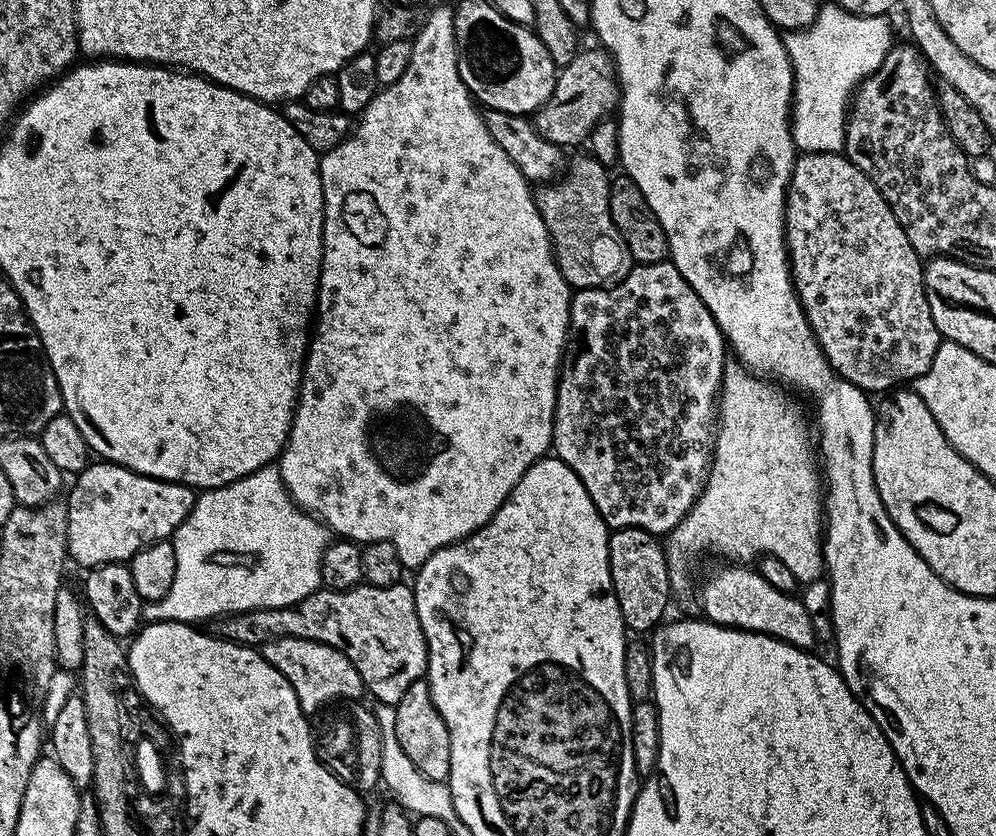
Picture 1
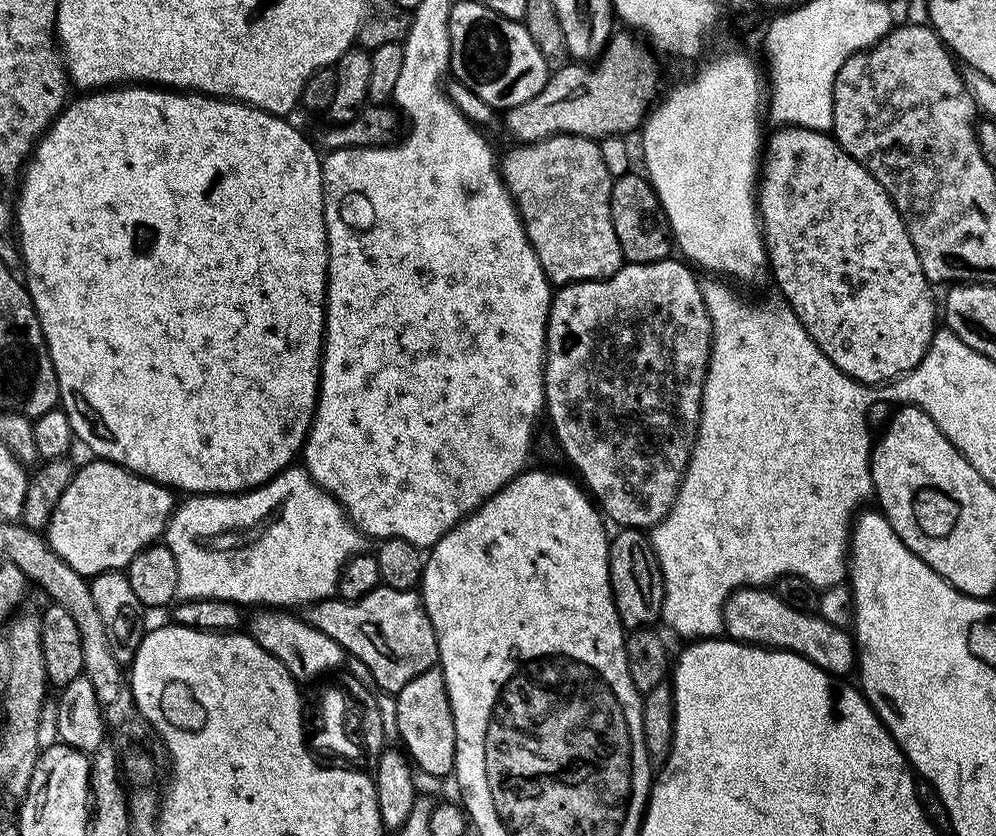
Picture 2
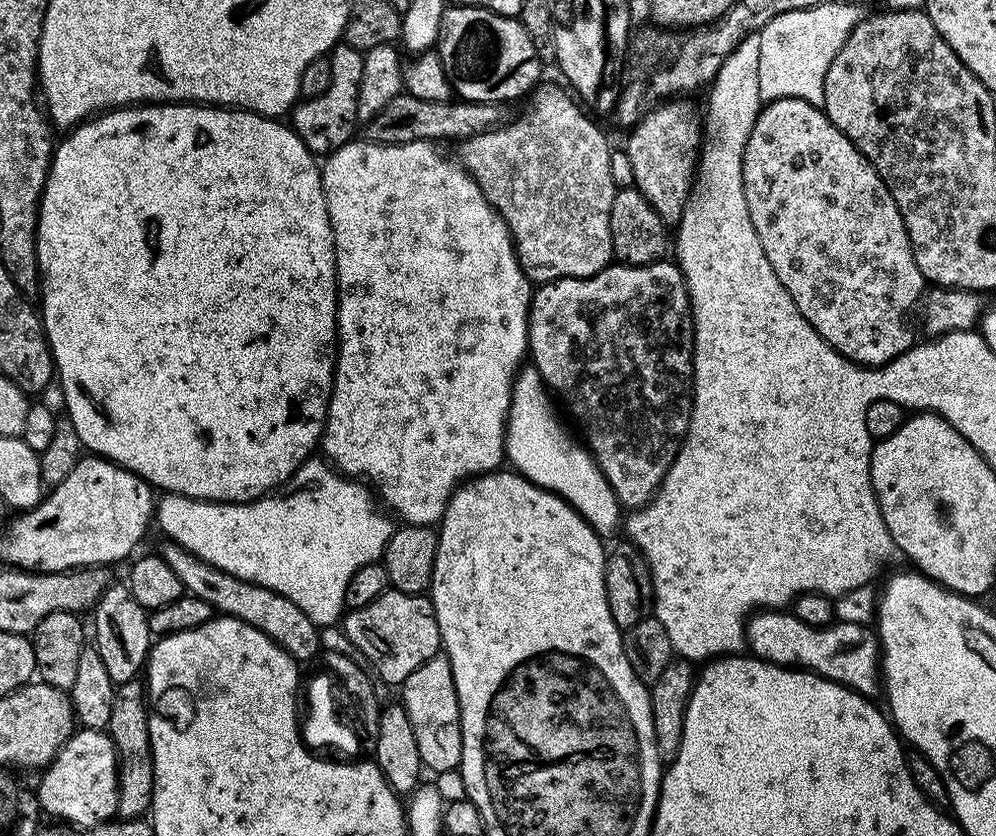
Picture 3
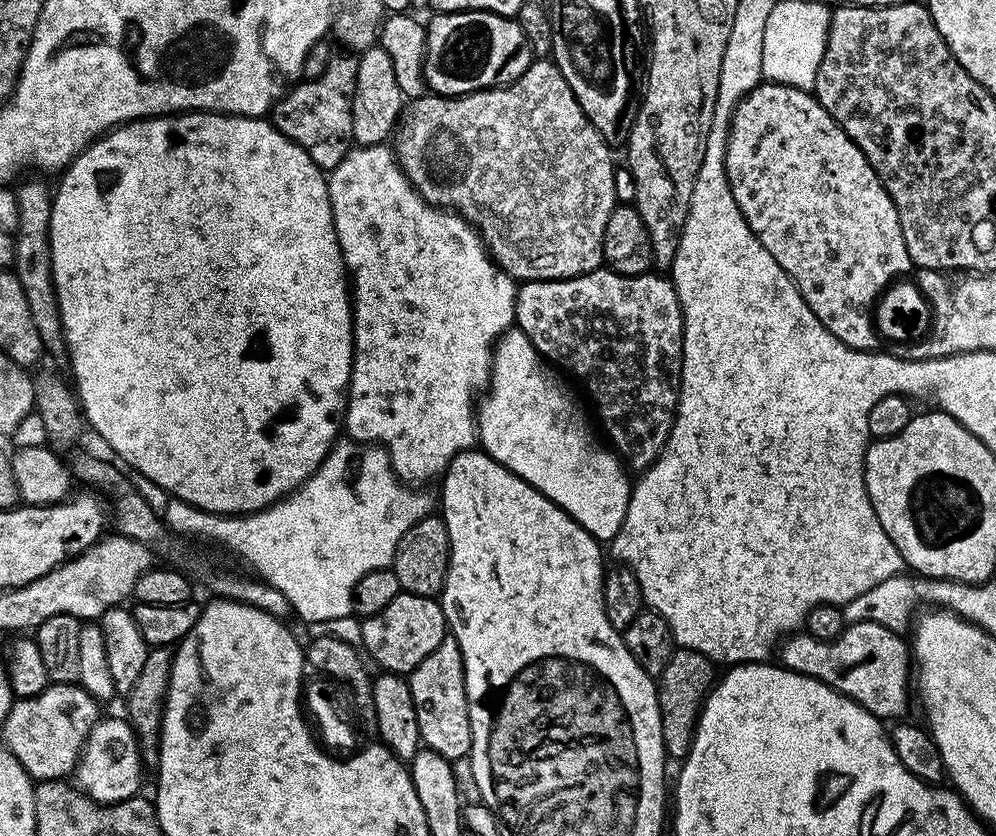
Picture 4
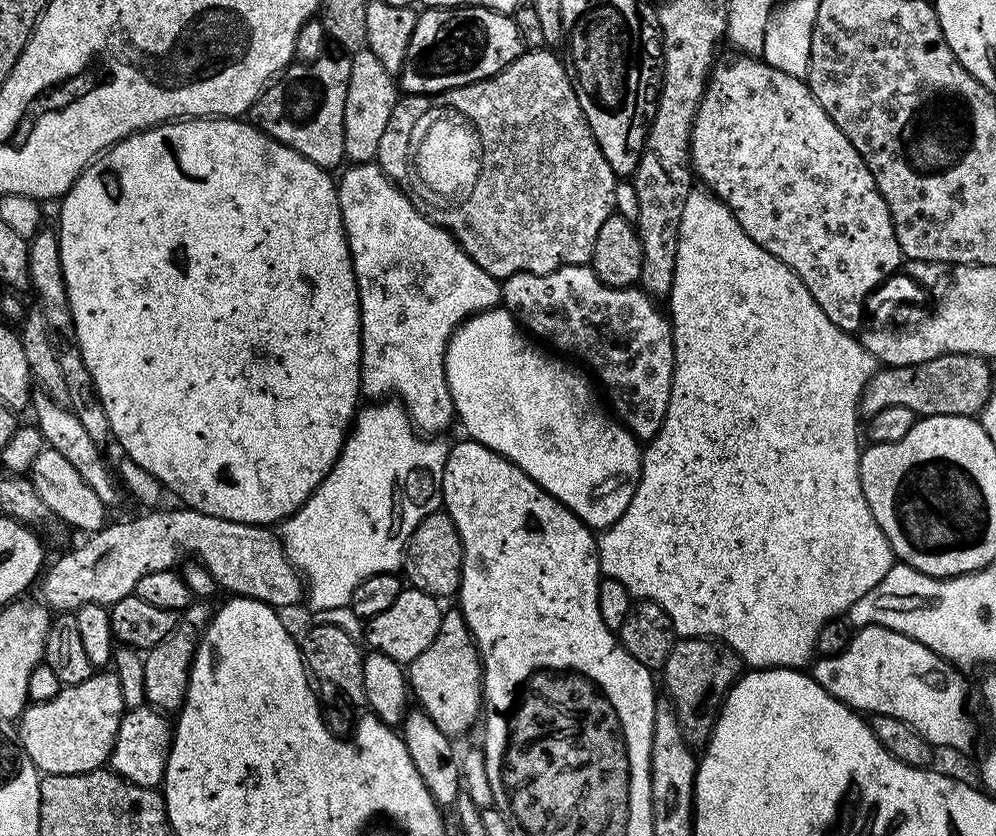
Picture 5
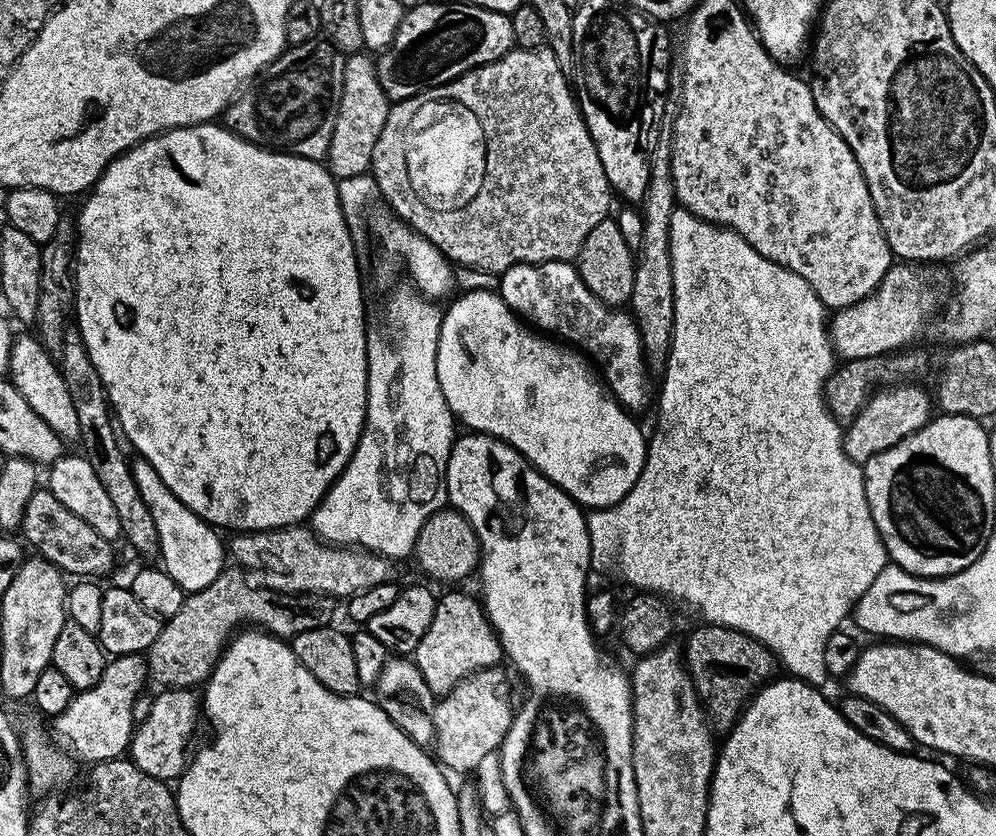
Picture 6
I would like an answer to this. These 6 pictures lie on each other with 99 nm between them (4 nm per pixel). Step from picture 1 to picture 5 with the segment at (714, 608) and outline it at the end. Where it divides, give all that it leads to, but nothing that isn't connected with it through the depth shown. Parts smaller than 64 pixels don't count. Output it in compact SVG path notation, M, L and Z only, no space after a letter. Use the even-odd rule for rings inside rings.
M871 624L865 628L853 631L852 641L833 656L820 656L811 665L812 679L822 686L835 700L845 704L861 714L890 714L890 718L898 718L906 722L906 726L914 726L926 742L930 742L937 749L957 748L964 752L976 740L976 724L968 713L968 684L956 672L949 661L941 658L937 652L922 646L914 638L906 634L898 634L889 628Z

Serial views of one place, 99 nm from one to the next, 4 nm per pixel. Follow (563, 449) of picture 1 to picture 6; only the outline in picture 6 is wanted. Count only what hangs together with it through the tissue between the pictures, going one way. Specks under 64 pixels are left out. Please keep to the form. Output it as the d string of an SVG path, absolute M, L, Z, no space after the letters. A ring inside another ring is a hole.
M551 260L545 264L515 264L506 269L505 272L499 273L500 286L498 289L498 294L506 302L506 306L511 308L517 316L523 318L533 329L539 330L541 333L547 334L552 338L559 338L561 341L567 342L571 347L579 350L599 371L602 373L602 379L609 392L616 397L617 402L625 408L625 410L633 413L639 414L648 403L653 403L654 400L654 380L652 380L648 375L650 375L650 369L646 363L646 357L644 354L644 347L642 346L642 338L640 337L640 331L636 325L636 319L633 318L631 311L621 310L620 308L610 308L608 305L603 304L597 296L589 290L586 286L586 282L582 282L582 278L578 273L576 273L575 263L566 260Z

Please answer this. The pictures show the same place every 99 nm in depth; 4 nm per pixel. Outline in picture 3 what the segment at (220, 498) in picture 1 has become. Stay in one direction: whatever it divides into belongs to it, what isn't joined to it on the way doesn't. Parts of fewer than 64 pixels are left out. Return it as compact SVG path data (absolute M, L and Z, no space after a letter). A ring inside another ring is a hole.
M316 459L305 460L279 490L251 504L217 504L210 500L192 500L188 496L161 495L161 500L159 497L154 504L155 523L160 523L171 543L180 544L190 554L202 558L202 562L290 598L290 602L318 626L335 625L346 612L344 595L350 578L354 578L362 566L375 564L383 557L394 523L367 483L337 472L327 459Z

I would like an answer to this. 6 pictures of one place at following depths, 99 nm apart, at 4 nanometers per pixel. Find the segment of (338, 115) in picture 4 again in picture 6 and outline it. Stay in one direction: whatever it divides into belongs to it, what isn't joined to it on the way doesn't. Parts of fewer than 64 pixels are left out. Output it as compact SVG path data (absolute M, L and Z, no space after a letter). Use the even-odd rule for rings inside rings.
M323 38L285 47L279 58L259 73L255 83L243 94L237 95L236 99L224 109L223 127L243 140L259 144L261 148L289 152L291 156L301 156L307 160L323 161L330 150L330 137L334 135L334 118L342 94L343 69L344 56Z

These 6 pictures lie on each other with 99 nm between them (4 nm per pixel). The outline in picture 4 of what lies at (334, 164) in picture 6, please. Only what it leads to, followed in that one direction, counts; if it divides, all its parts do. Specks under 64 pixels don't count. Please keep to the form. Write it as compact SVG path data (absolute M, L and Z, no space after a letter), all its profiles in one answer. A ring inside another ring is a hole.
M379 46L359 53L358 78L352 99L353 141L362 148L384 144L387 136L389 139L395 133L405 108L406 98L398 86L394 75L394 62L390 62L390 54L386 54L386 50L382 50Z

